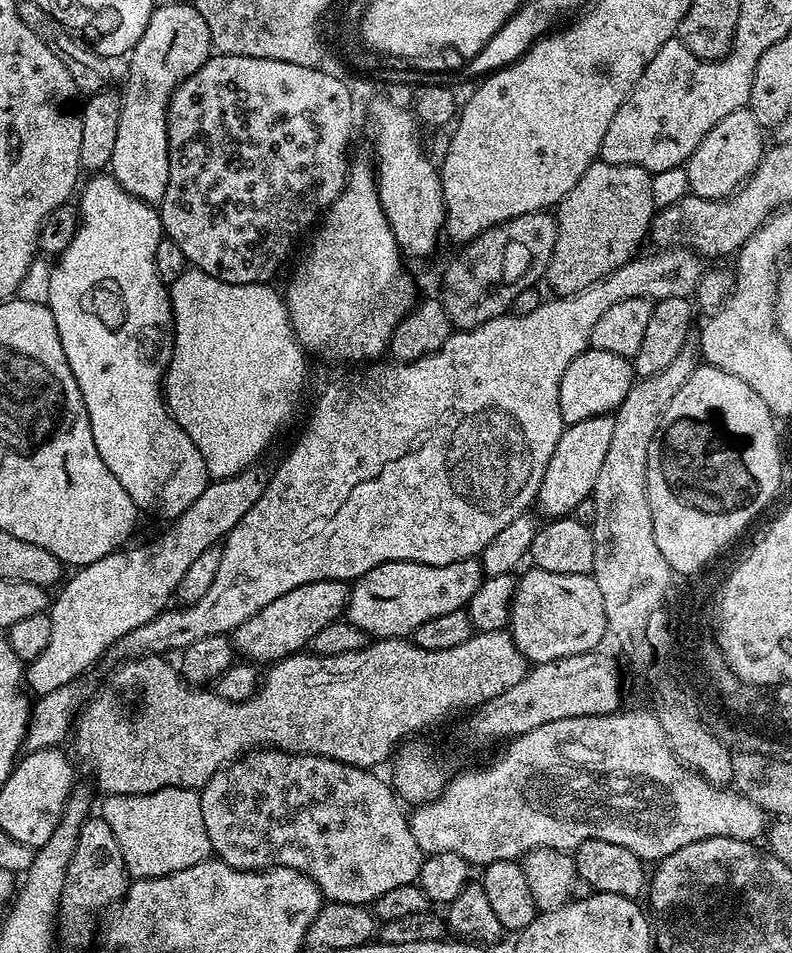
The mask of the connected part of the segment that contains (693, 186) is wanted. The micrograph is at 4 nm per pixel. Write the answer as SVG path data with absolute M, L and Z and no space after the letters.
M749 107L734 110L734 114L726 114L706 138L694 150L686 165L690 178L690 192L693 196L701 196L707 200L722 200L732 195L756 172L756 167L766 155L764 148L765 129L760 127L758 118L754 118Z

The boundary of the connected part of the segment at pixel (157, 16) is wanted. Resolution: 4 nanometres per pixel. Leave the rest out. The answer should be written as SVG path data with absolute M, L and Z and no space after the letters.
M190 2L153 7L142 38L138 38L127 57L128 81L122 91L118 132L110 165L111 176L134 198L156 206L166 194L170 182L168 99L177 84L193 76L213 52L210 26L206 26L206 18L202 18Z

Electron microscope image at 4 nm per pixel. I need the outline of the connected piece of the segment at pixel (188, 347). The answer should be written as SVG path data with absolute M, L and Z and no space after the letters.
M193 267L170 285L172 357L162 381L162 395L178 426L198 446L212 480L225 480L253 467L276 431L291 418L304 392L306 352L292 333L287 303L270 285L222 282Z

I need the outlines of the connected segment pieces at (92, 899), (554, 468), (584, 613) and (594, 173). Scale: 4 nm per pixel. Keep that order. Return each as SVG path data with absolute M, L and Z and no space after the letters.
M90 818L82 826L82 834L78 834L78 846L74 850L74 858L70 858L68 881L64 884L61 909L68 912L100 912L103 908L119 905L128 891L130 877L128 868L122 858L122 850L118 850L118 842L114 838L114 830L103 818Z
M611 415L586 418L577 424L565 427L558 446L546 466L546 474L540 483L538 508L548 518L564 518L575 513L578 502L592 494L592 487L598 482L598 470L602 470L602 458L610 450L610 437L614 435L614 419Z
M535 566L529 569L524 577L519 577L516 594L512 598L510 631L518 650L533 665L597 651L602 634L606 634L606 606L602 606L602 590L598 590L596 579L591 574L554 574Z
M598 158L588 167L586 174L574 182L574 190L570 190L570 194L566 194L566 198L562 198L554 209L556 241L554 254L548 263L546 284L556 291L553 293L557 297L572 296L575 292L586 290L633 260L641 251L640 243L649 239L652 221L658 211L654 198L650 198L651 181L652 173L642 166L611 164Z

